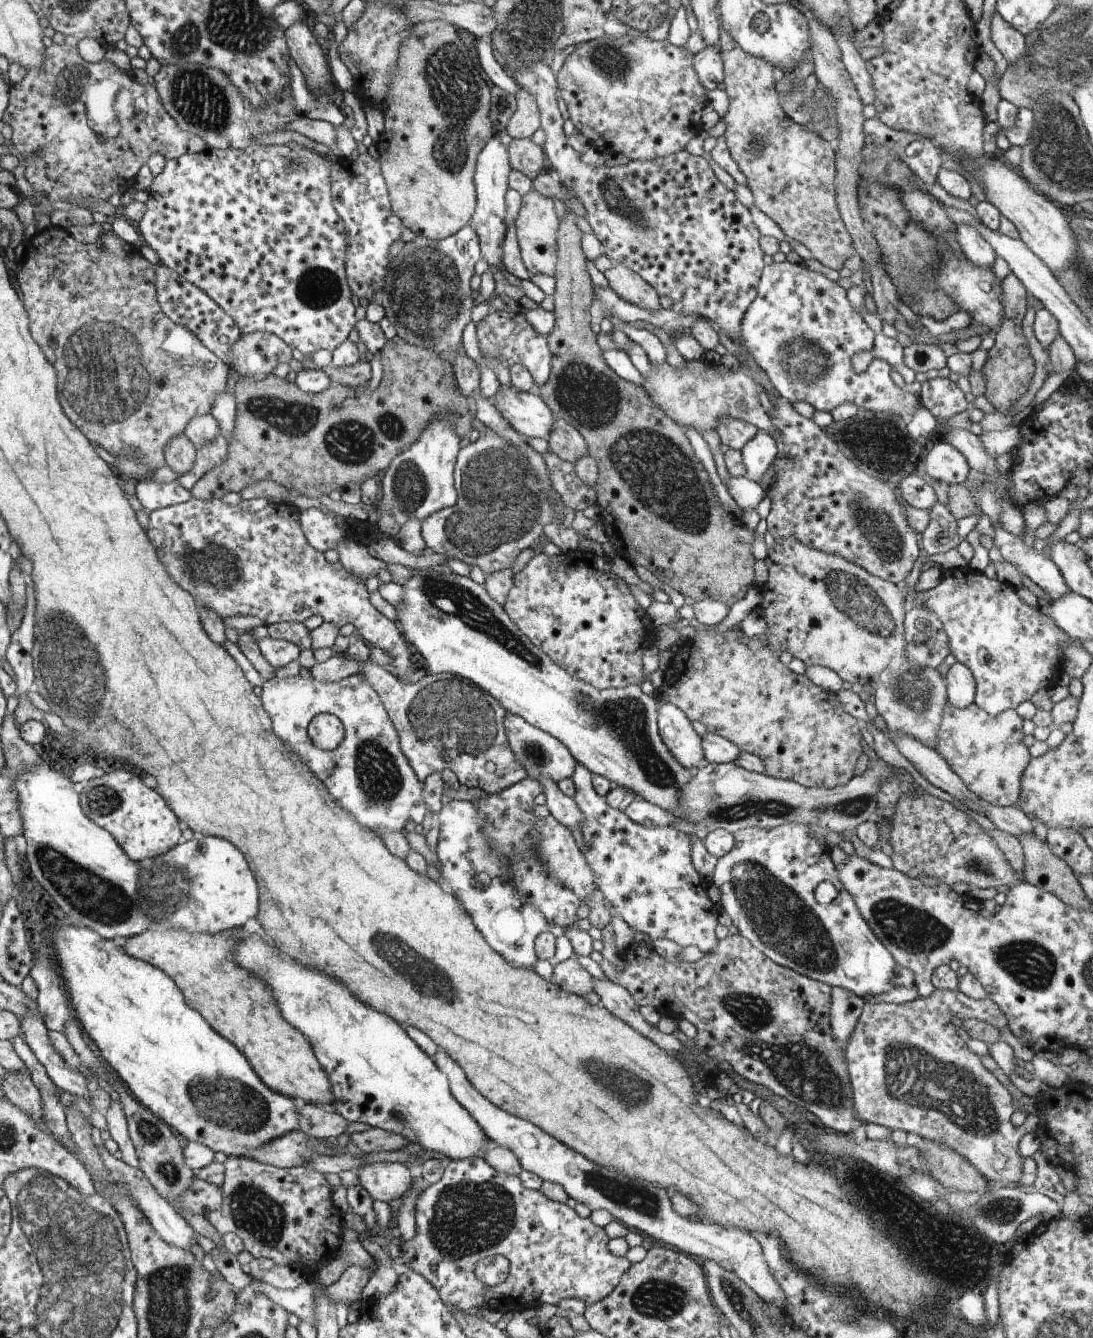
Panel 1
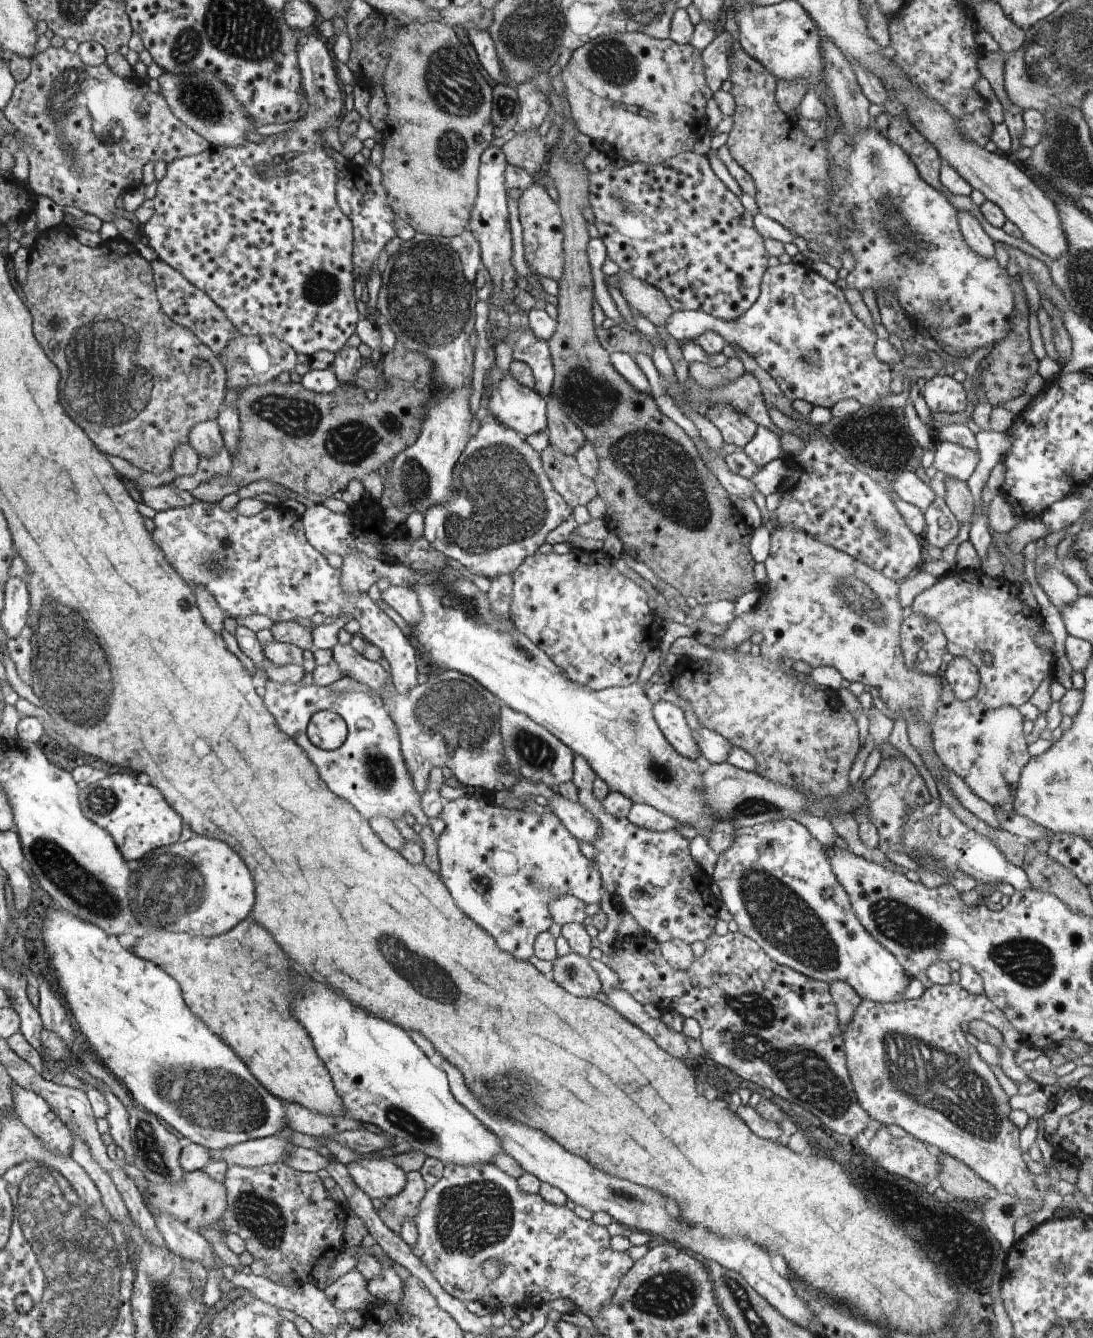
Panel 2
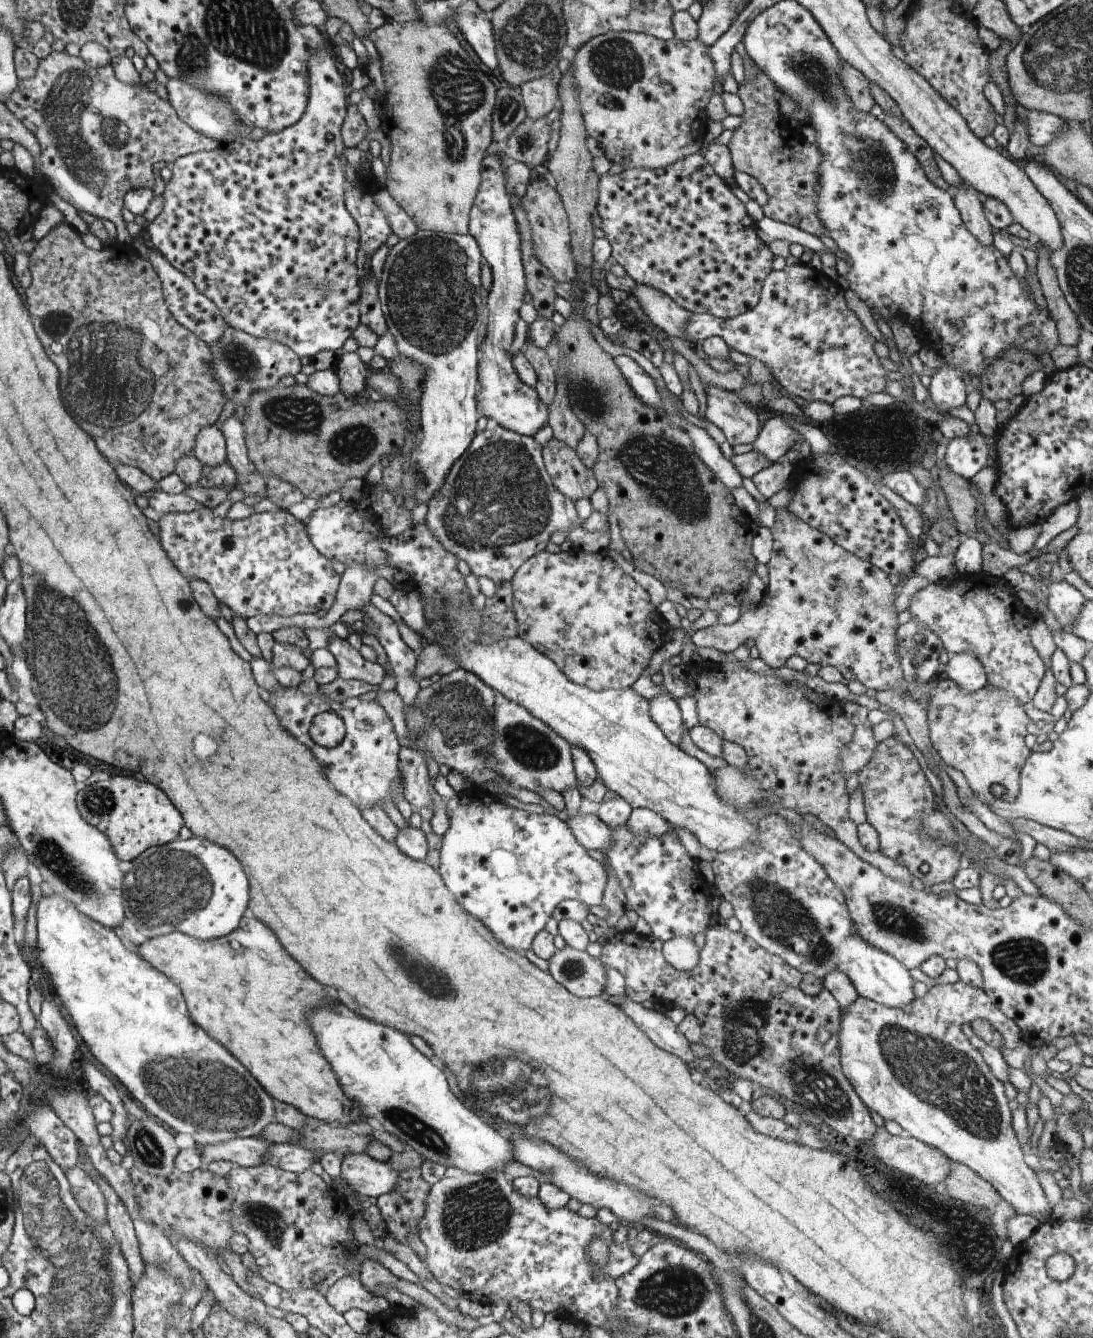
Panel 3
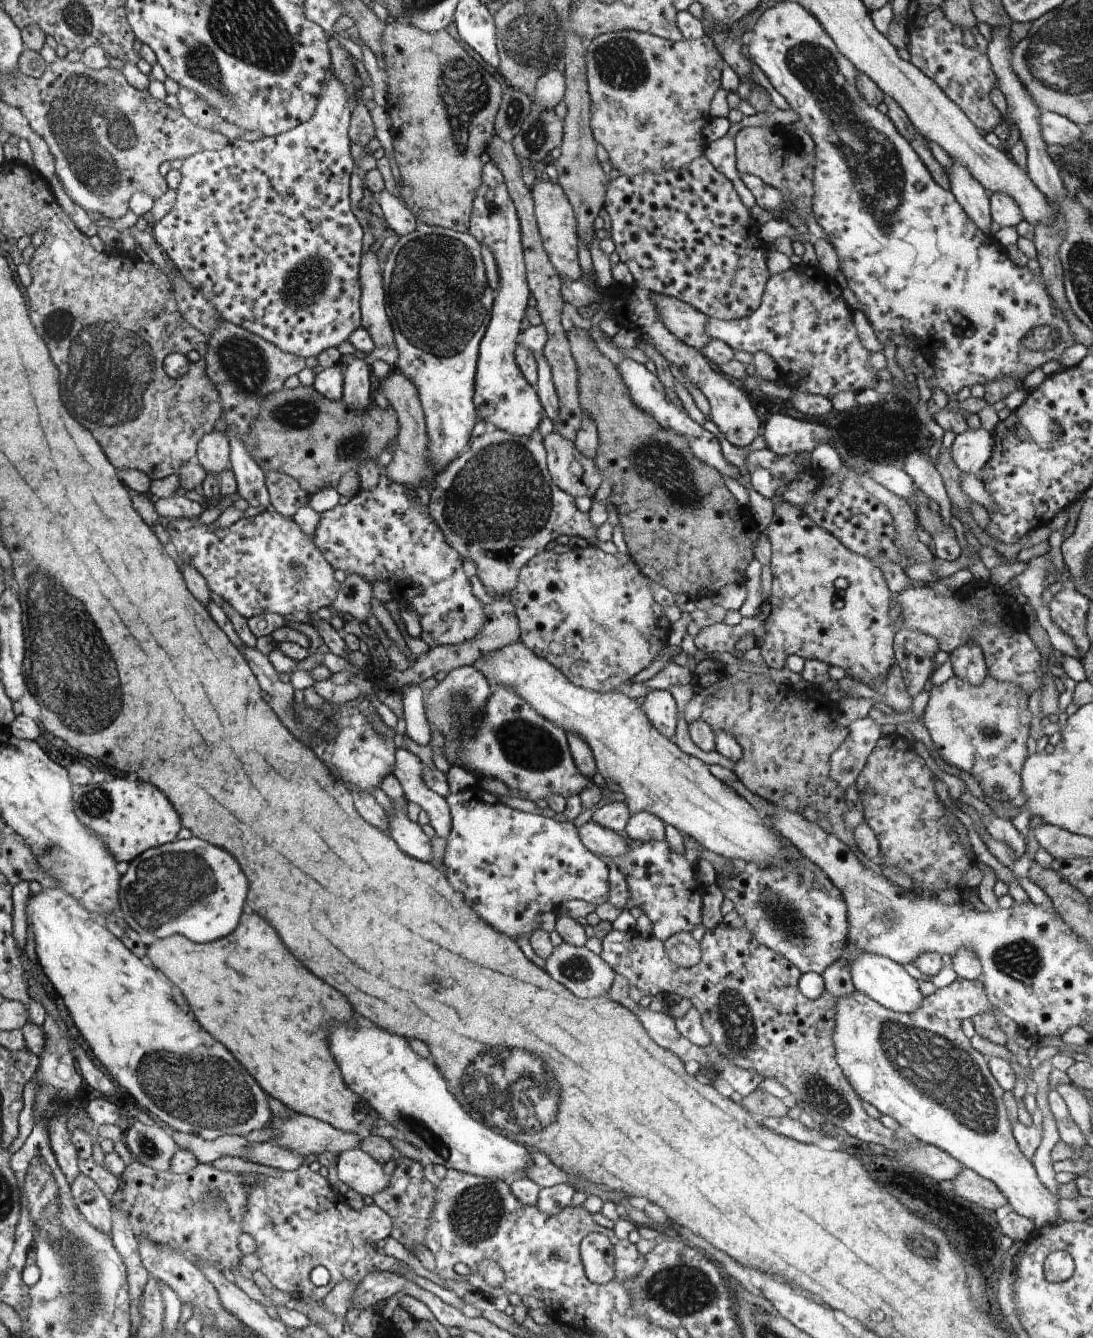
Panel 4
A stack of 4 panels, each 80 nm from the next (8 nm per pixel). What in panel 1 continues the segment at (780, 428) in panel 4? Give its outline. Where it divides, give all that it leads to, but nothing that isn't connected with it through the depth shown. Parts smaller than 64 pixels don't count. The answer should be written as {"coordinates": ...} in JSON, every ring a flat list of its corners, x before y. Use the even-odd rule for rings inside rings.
{"coordinates":[[758,429,756,436,742,448,741,454,745,476,760,484,776,458,776,442,770,438,768,431]]}

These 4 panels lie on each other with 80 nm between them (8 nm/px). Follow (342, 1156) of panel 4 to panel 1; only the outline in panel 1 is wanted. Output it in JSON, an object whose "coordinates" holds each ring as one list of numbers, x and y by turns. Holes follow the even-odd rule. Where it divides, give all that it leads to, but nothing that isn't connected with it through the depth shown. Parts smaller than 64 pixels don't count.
{"coordinates":[[372,1162,361,1166,356,1174,360,1185,373,1201,390,1203,408,1194,413,1178,410,1170,398,1162]]}

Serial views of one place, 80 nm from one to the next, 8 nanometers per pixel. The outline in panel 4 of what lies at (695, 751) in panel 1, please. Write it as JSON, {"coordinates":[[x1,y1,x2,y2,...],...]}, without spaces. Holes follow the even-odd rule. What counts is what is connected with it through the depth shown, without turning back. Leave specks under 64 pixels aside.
{"coordinates":[[649,689,647,694,640,699,641,706,650,722,666,738,674,740,678,710,676,701,670,691,666,689]]}

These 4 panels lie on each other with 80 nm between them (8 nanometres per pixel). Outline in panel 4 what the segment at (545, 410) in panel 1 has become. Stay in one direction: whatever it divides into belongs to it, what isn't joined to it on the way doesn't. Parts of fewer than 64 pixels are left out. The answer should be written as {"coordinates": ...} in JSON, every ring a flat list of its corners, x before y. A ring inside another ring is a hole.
{"coordinates":[[492,160,486,163,482,173,482,190,474,201,469,217,469,230,478,241,483,242,495,256,500,277,500,290,491,294,489,306,492,309,490,326,482,338,481,357,478,359,476,394,473,398,479,420,494,425,496,429,511,435,530,436,536,432,544,408,538,402,539,394,534,392,530,382,522,374,517,360,514,360,516,336,520,334,520,322,524,318,530,290,524,274,524,259,520,244,520,215,516,203,506,196,505,177]]}

